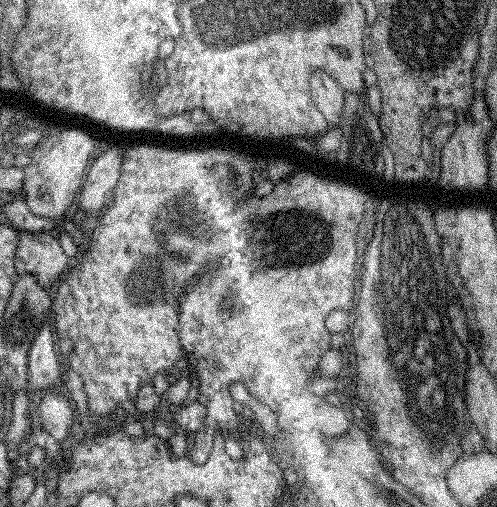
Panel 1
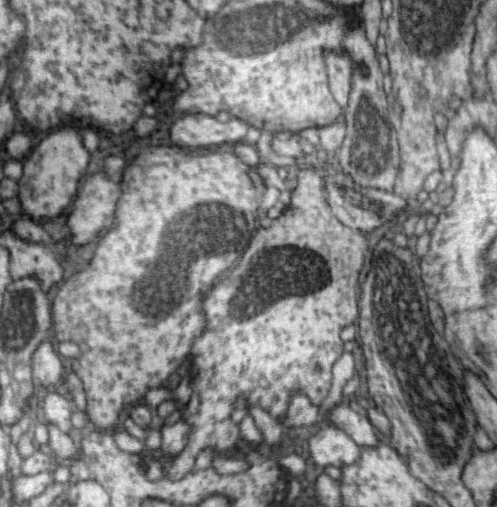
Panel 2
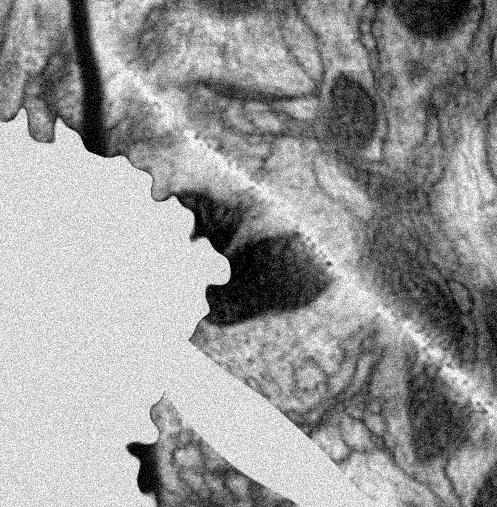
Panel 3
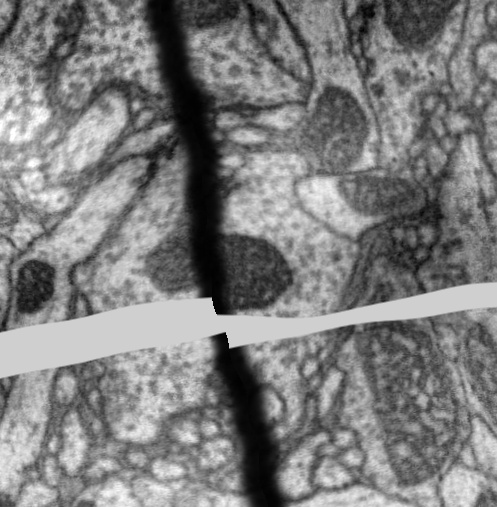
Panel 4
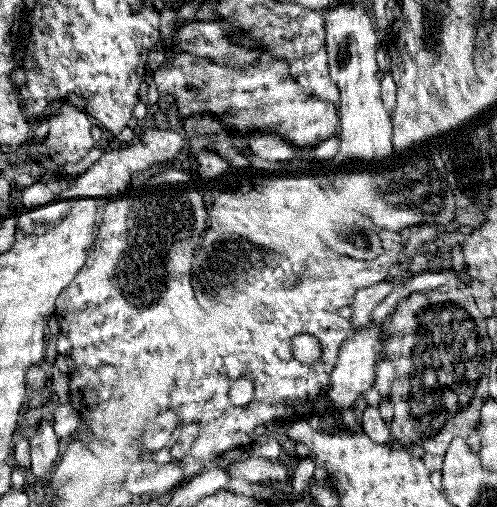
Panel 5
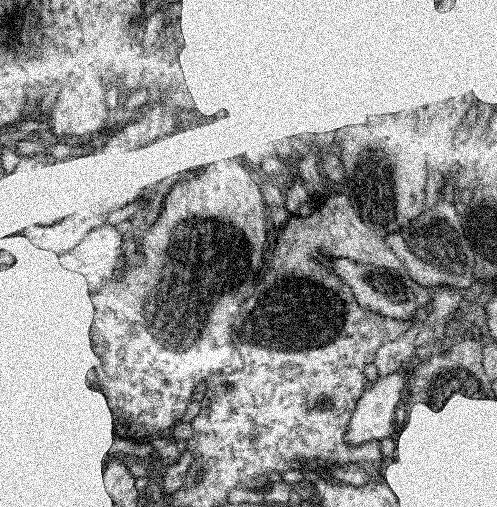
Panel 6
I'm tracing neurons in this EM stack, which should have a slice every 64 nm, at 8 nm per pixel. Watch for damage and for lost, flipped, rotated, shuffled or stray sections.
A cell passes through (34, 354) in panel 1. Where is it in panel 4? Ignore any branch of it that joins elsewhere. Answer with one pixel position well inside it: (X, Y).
(66, 392)

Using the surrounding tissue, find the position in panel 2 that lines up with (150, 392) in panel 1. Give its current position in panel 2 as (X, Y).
(143, 400)

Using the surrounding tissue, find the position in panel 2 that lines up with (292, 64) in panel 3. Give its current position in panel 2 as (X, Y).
(321, 85)

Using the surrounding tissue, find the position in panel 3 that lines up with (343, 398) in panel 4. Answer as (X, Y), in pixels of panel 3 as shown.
(379, 367)

